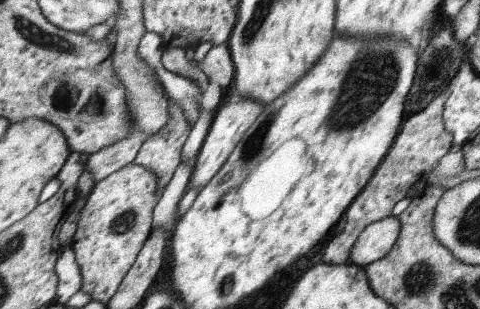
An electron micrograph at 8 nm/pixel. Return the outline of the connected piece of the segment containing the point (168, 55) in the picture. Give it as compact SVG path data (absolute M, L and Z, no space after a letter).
M169 47L166 50L159 50L159 61L167 71L175 72L187 78L193 78L201 91L208 89L210 81L207 74L199 65L191 65L186 57L186 49L181 47Z

